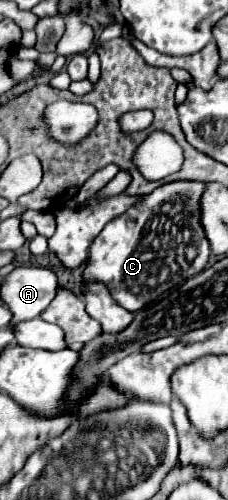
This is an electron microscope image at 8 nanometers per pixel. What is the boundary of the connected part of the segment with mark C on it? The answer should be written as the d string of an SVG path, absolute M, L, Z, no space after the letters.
M169 182L159 186L155 192L141 196L141 200L133 208L129 208L125 216L111 220L89 248L89 260L83 270L83 288L87 284L99 282L107 286L111 298L117 300L125 310L141 312L149 304L155 304L169 292L177 290L187 278L199 274L207 266L211 254L209 242L205 240L199 222L199 198L203 190L203 182Z

